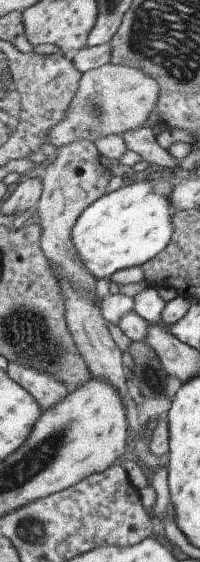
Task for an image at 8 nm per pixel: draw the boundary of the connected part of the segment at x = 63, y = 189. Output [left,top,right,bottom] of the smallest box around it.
[36,140,128,399]

